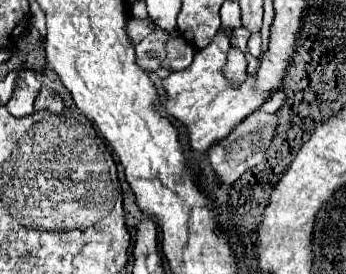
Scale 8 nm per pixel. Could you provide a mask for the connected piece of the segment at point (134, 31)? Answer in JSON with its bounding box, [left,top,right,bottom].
[125,18,149,46]

